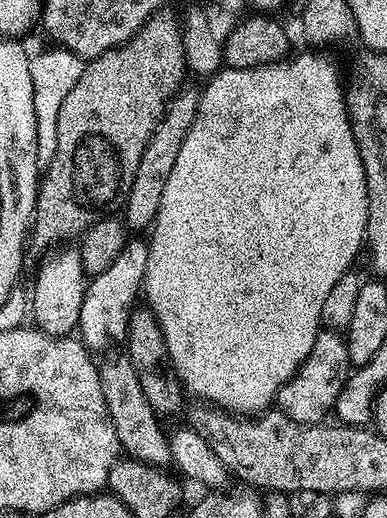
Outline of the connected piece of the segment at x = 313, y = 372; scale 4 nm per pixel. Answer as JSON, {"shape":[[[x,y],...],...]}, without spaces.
{"shape":[[[322,331],[310,347],[310,355],[298,367],[298,371],[278,391],[275,408],[303,425],[318,425],[325,420],[327,413],[333,412],[338,395],[346,383],[350,372],[348,343],[343,336]]]}

